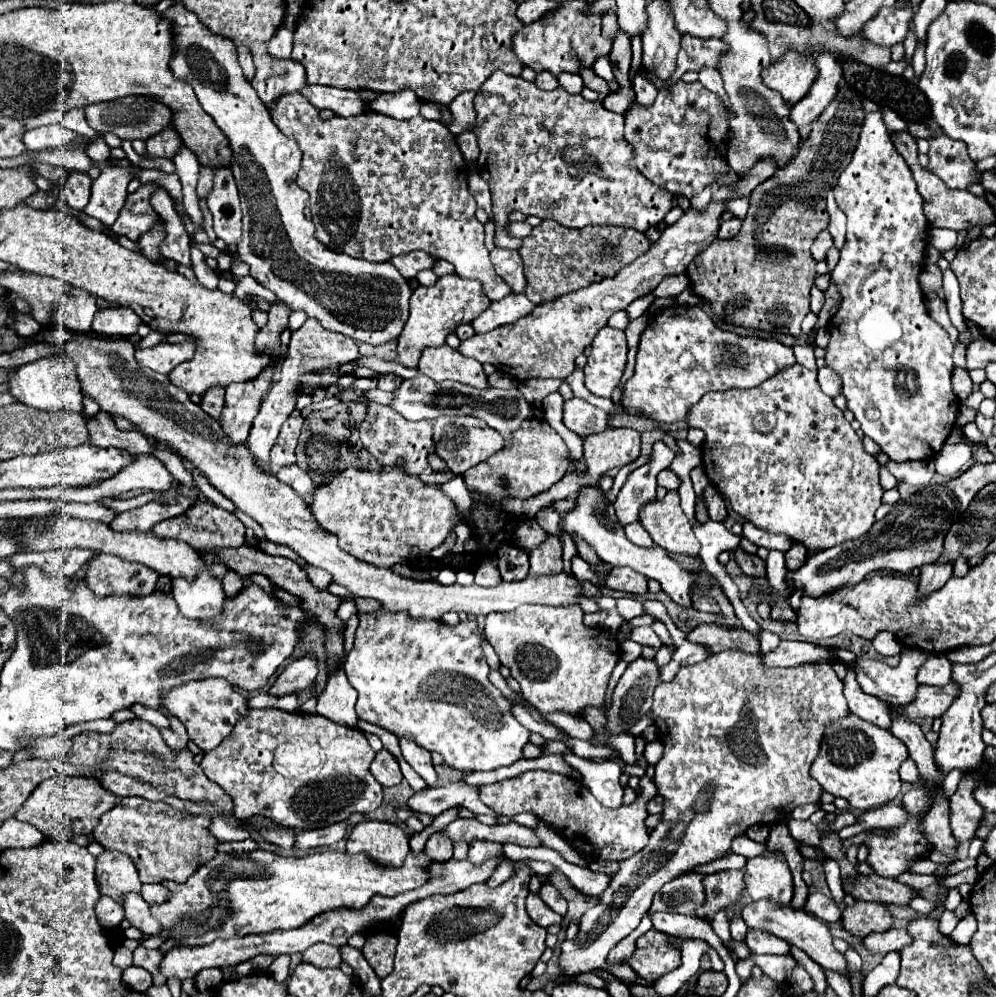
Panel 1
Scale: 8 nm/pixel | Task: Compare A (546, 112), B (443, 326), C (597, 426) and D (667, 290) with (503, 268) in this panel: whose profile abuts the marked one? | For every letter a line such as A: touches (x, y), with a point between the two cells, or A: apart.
A: touches (507, 247)
B: apart
C: apart
D: apart

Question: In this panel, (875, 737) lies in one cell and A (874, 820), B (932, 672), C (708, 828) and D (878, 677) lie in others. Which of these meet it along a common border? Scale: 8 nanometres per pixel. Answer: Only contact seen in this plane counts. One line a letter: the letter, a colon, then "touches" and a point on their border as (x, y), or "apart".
A: touches (876, 807)
B: apart
C: touches (819, 750)
D: apart

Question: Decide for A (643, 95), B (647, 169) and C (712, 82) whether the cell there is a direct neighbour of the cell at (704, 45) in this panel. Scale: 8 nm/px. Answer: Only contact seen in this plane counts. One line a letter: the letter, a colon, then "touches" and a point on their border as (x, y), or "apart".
A: touches (652, 82)
B: touches (668, 85)
C: touches (707, 65)

